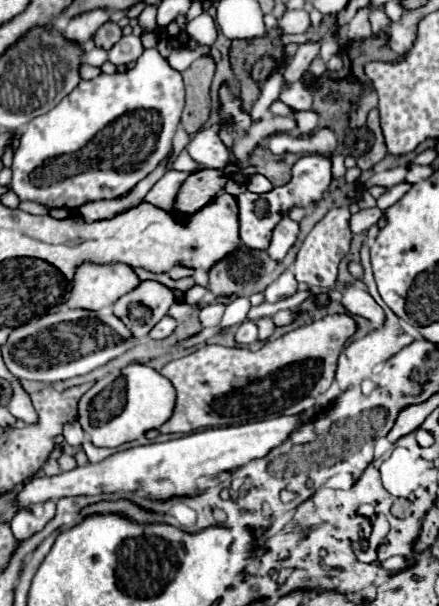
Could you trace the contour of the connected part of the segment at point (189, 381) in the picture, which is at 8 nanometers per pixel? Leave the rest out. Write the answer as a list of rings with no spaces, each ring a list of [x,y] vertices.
[[[328,315],[276,341],[266,341],[258,351],[208,345],[182,359],[170,361],[160,373],[172,381],[178,399],[174,415],[158,431],[186,435],[202,427],[260,421],[270,415],[280,415],[304,397],[318,397],[332,385],[338,355],[346,339],[354,333],[356,321],[350,315]]]

